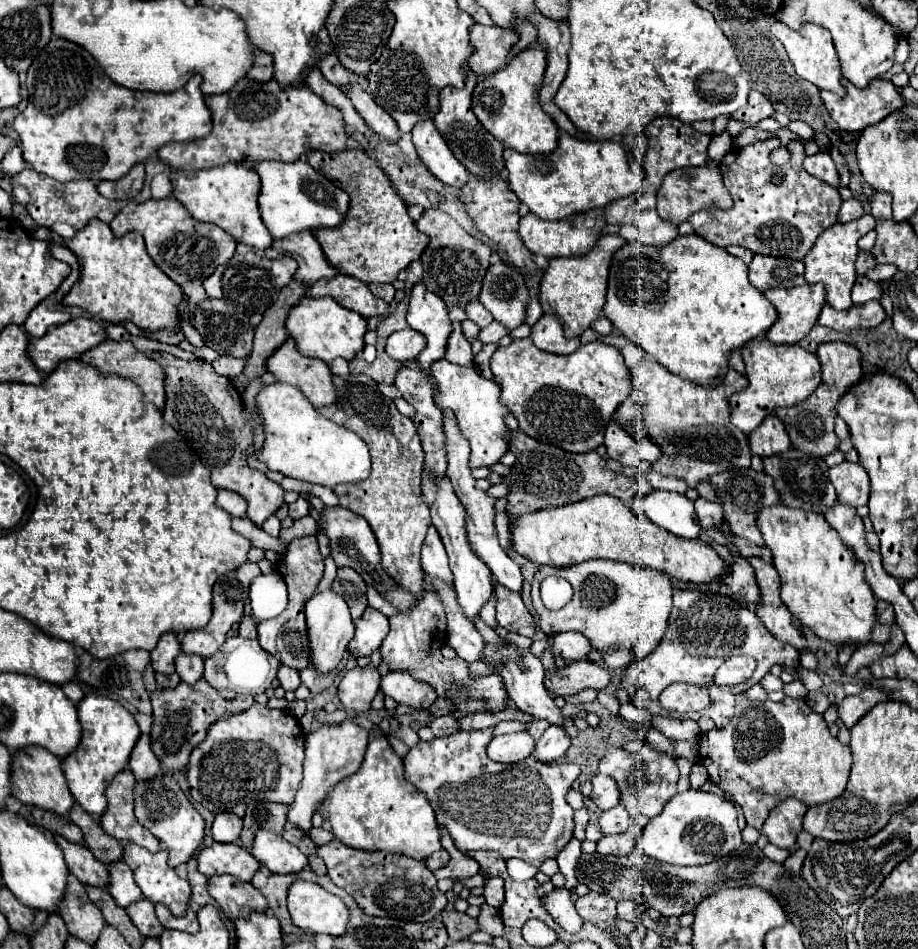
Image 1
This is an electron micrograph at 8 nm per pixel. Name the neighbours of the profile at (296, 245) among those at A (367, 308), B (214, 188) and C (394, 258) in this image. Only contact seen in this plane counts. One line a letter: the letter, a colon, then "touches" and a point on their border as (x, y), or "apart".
A: touches (324, 279)
B: touches (268, 246)
C: touches (323, 252)

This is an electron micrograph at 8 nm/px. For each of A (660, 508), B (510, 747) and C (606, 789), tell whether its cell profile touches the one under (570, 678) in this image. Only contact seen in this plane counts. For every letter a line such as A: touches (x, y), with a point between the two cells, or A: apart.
A: apart
B: apart
C: apart

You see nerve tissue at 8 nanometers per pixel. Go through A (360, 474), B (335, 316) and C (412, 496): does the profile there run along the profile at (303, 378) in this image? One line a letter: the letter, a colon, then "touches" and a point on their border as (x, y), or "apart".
A: touches (299, 390)
B: touches (305, 354)
C: touches (335, 394)

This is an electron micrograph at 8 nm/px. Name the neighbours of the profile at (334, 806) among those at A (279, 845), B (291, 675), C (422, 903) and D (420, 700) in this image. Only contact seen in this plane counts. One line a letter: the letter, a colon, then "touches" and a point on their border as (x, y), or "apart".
A: apart
B: apart
C: touches (378, 850)
D: apart

